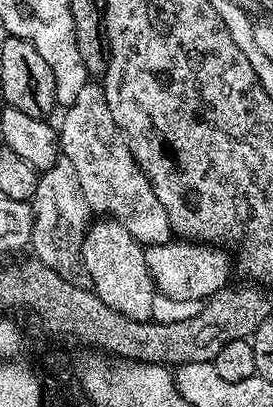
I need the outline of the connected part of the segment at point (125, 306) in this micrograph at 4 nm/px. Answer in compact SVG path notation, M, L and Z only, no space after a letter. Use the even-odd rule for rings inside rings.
M92 220L83 244L83 267L89 278L90 288L95 290L98 297L105 303L105 307L113 307L113 311L129 319L152 320L153 299L157 295L157 290L149 271L147 250L143 242L138 241L120 221Z

